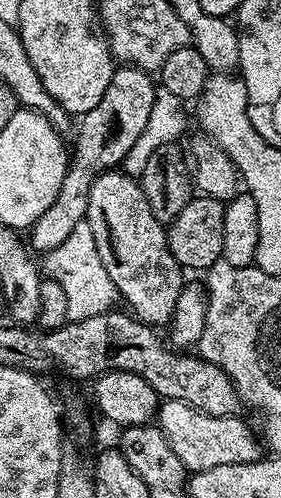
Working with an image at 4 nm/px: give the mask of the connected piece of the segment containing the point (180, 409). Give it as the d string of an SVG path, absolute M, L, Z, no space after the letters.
M165 399L159 405L156 424L164 432L172 452L180 458L187 471L197 472L208 468L220 468L220 464L248 464L260 457L260 438L241 422L238 416L212 416L203 410L184 404L184 400Z

